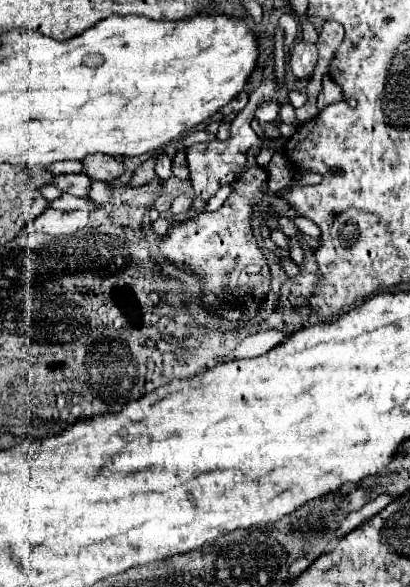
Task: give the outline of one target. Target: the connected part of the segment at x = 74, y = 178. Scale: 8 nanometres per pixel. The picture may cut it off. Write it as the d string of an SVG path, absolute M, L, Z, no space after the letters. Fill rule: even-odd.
M74 173L74 175L58 175L52 181L60 191L70 193L74 197L86 197L90 193L92 179L86 173Z

